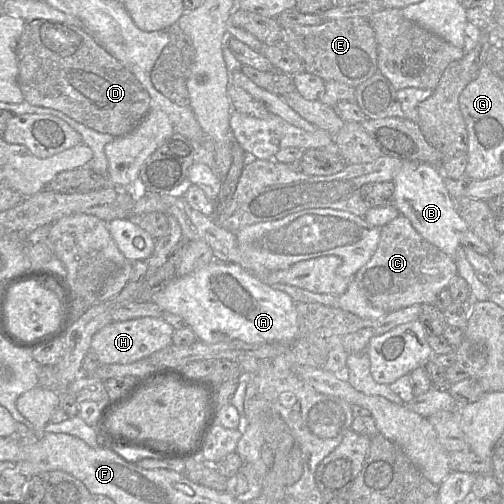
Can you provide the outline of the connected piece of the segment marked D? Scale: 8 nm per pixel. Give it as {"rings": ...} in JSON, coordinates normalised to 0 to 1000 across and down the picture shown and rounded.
{"rings":[[[87,38],[50,48],[32,91],[34,163],[48,198],[115,218],[228,274],[262,262],[298,218],[298,188],[270,153],[165,58]]]}

